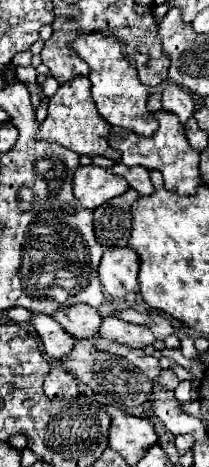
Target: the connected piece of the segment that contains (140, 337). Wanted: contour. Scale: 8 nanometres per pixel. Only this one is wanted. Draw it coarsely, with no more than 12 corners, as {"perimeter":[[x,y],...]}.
{"perimeter":[[102,318],[96,336],[144,348],[156,340],[148,328]]}

